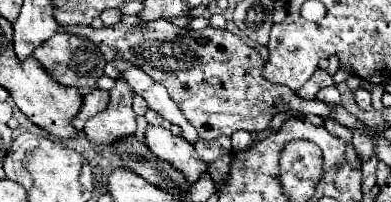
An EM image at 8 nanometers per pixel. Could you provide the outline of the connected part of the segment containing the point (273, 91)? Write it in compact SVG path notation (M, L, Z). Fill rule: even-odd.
M165 19L145 25L117 23L99 29L93 29L91 25L63 25L61 29L95 43L107 61L115 61L115 57L119 57L145 71L153 81L165 85L185 119L199 131L201 139L207 141L219 139L221 135L231 137L239 129L263 131L269 127L275 111L293 109L321 117L331 115L331 107L323 107L317 99L303 103L303 99L299 99L291 89L267 83L261 77L265 63L261 55L227 29L207 25L201 31L189 31Z

